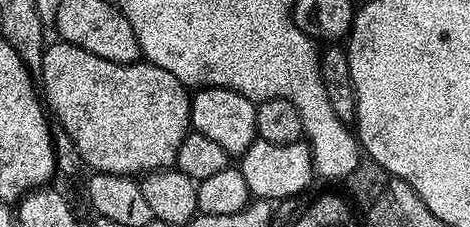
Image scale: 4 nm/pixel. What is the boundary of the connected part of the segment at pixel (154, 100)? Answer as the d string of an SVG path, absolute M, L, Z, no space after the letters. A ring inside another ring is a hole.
M53 40L45 47L39 86L55 122L57 117L56 125L65 130L71 140L75 140L75 148L79 148L82 163L90 171L99 174L133 176L138 173L136 170L144 171L145 162L141 157L145 150L149 150L150 171L172 167L177 160L179 144L191 130L190 91L175 76L171 76L171 72L144 60L132 64L115 64L70 42Z

